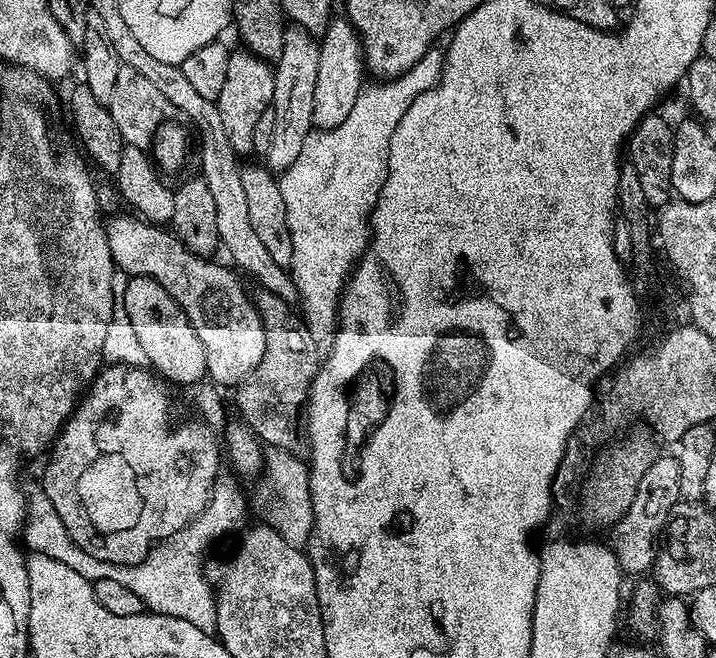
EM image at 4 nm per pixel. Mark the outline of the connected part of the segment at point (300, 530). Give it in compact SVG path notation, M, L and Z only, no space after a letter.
M269 449L265 453L264 463L257 479L256 492L252 504L260 517L258 517L268 528L275 530L277 534L291 547L303 551L308 544L309 534L313 528L313 504L310 502L308 464L296 458L293 451L289 449Z

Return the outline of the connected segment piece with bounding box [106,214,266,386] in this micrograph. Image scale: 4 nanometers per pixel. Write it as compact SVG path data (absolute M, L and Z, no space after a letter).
M135 214L127 215L116 216L106 224L113 265L119 271L121 268L128 278L154 278L154 282L158 282L158 286L162 286L162 290L166 290L166 294L170 294L170 298L174 298L174 302L182 306L186 318L190 318L190 326L194 326L194 334L198 334L202 341L202 350L206 350L208 380L225 386L235 386L243 382L256 369L258 362L262 362L262 354L266 350L266 330L262 326L259 307L255 303L252 305L243 282L239 280L241 277L231 267L228 269L215 264L215 259L194 254L167 227L150 224Z

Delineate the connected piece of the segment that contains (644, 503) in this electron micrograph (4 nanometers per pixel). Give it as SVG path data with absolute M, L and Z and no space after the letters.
M657 455L656 461L642 474L642 482L638 482L638 490L634 494L634 502L617 524L611 525L612 540L610 547L614 555L622 558L622 568L625 573L639 577L647 573L656 563L658 541L661 539L664 526L668 523L670 510L679 504L680 483L678 482L678 462L675 455Z

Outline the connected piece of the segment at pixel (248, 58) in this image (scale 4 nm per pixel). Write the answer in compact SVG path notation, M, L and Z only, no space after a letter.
M243 46L237 49L230 51L230 62L226 65L226 83L223 84L222 94L218 94L215 102L218 114L222 118L222 126L226 130L226 138L230 138L230 146L235 150L237 157L248 158L253 155L254 126L262 110L270 107L274 98L276 74L269 61L249 52Z

